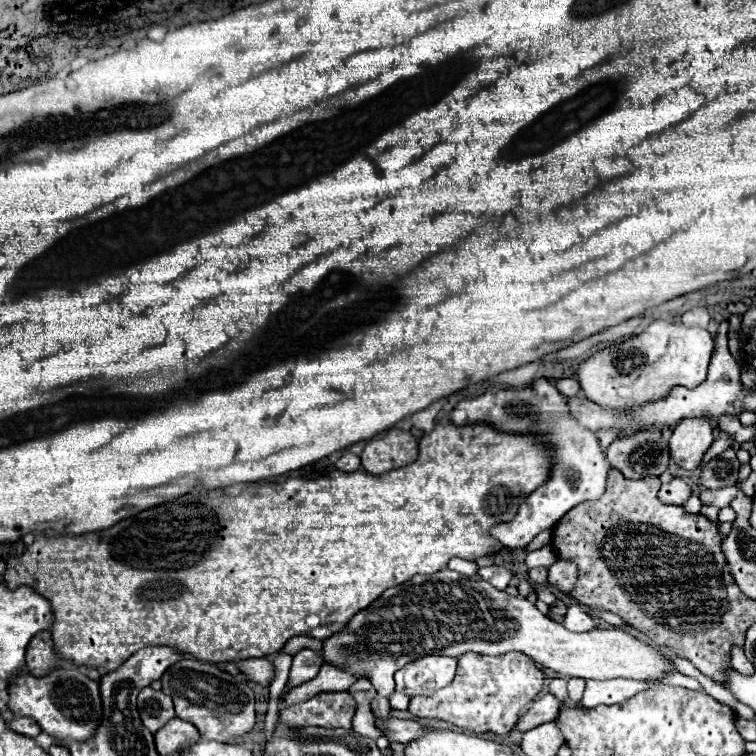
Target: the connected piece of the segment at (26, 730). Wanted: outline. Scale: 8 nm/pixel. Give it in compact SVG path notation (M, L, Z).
M16 717L16 719L10 723L10 727L12 727L16 733L22 733L22 735L32 737L32 739L40 735L40 727L36 727L36 723L32 723L32 719L20 719L20 717Z

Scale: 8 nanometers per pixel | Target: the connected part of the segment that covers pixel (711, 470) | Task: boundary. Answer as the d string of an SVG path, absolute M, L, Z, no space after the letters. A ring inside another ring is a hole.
M726 449L722 455L714 457L708 465L702 465L700 483L706 489L720 489L734 485L738 481L738 469L740 469L740 461L736 459L736 451Z

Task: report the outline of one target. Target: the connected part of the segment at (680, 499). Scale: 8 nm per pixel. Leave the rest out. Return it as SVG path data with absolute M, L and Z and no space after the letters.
M672 479L670 483L664 483L658 491L658 499L668 505L682 505L684 503L684 489L690 489L682 479Z

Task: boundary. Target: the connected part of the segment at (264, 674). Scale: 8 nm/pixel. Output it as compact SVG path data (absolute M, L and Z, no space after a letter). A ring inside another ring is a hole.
M260 657L260 659L244 659L244 661L238 661L236 663L240 667L240 671L260 683L260 685L270 685L272 679L274 679L274 665L266 659L266 657Z

